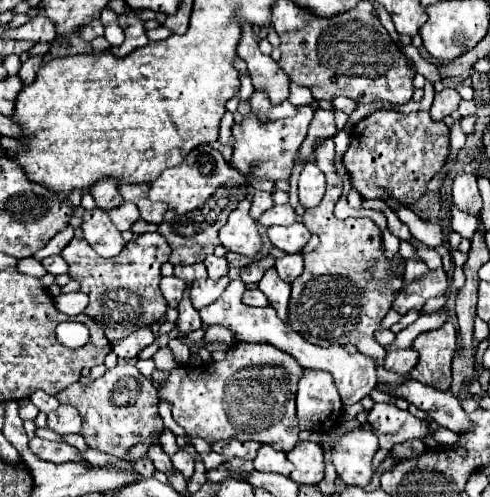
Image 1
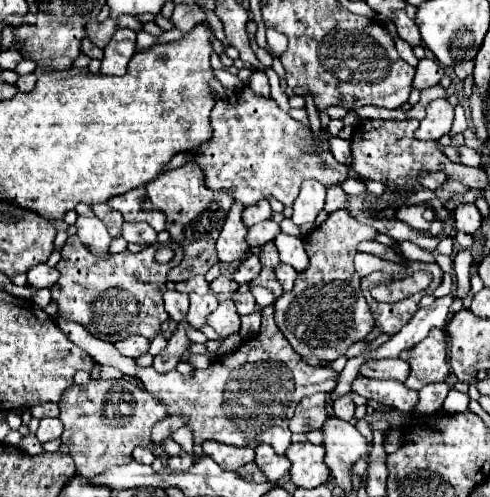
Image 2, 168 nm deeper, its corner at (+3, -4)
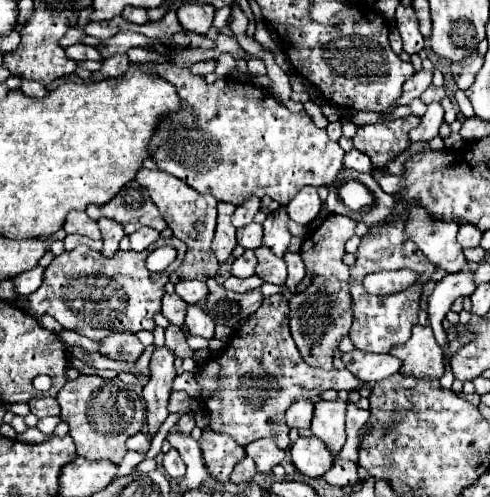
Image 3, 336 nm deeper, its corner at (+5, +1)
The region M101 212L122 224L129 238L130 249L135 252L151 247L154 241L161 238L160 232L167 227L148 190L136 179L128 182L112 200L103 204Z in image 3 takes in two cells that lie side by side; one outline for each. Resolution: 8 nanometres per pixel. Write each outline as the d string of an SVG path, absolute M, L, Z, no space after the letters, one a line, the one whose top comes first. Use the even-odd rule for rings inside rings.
M136 179L128 182L112 200L103 204L101 212L107 218L120 222L125 235L137 232L143 226L151 226L160 232L167 227L161 212L148 195L148 190Z
M143 226L143 228L138 228L137 232L131 232L128 235L130 242L130 249L135 252L141 252L142 250L147 250L151 247L154 241L161 238L160 231L152 228L151 226Z

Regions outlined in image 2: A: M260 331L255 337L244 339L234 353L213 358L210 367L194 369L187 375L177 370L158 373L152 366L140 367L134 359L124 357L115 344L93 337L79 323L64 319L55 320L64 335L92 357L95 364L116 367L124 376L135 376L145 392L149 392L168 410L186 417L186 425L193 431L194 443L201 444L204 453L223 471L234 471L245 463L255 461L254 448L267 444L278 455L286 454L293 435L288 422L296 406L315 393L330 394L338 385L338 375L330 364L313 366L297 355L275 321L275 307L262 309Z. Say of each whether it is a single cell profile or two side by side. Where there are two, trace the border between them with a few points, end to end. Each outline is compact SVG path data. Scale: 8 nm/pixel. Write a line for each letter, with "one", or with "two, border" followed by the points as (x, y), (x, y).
A: two, border (201, 444), (205, 440), (211, 439), (235, 446), (250, 446), (253, 449)

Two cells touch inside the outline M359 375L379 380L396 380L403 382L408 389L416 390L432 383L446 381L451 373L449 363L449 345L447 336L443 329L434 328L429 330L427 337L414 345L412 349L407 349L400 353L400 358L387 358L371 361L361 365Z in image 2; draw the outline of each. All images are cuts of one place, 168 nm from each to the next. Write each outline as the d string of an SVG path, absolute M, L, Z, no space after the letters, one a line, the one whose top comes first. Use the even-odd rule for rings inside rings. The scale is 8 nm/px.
M443 329L429 330L423 341L400 353L400 358L410 364L410 373L403 383L417 392L426 385L446 381L451 373L449 345Z
M387 358L361 365L359 375L379 380L406 381L410 364L402 358Z

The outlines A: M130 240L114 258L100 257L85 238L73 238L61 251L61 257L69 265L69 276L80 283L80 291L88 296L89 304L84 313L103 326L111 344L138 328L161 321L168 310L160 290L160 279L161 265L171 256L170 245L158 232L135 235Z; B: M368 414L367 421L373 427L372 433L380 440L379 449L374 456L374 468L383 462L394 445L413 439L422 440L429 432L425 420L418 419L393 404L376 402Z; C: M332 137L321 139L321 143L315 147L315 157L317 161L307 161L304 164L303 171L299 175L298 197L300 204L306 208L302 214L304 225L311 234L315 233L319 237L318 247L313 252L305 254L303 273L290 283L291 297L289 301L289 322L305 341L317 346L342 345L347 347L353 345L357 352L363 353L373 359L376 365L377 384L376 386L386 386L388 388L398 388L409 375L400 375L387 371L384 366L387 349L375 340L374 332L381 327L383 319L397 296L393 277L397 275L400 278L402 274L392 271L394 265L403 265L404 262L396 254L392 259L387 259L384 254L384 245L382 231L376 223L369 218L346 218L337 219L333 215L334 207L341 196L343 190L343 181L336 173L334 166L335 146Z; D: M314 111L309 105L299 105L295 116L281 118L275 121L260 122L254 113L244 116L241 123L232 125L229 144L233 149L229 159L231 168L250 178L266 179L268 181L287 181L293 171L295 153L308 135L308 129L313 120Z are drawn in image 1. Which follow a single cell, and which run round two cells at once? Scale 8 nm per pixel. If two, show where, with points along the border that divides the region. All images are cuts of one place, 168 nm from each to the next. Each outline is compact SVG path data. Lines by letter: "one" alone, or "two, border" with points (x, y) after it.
A: one
B: one
C: two, border (314, 162), (324, 174), (325, 189), (318, 204), (306, 209)
D: one

